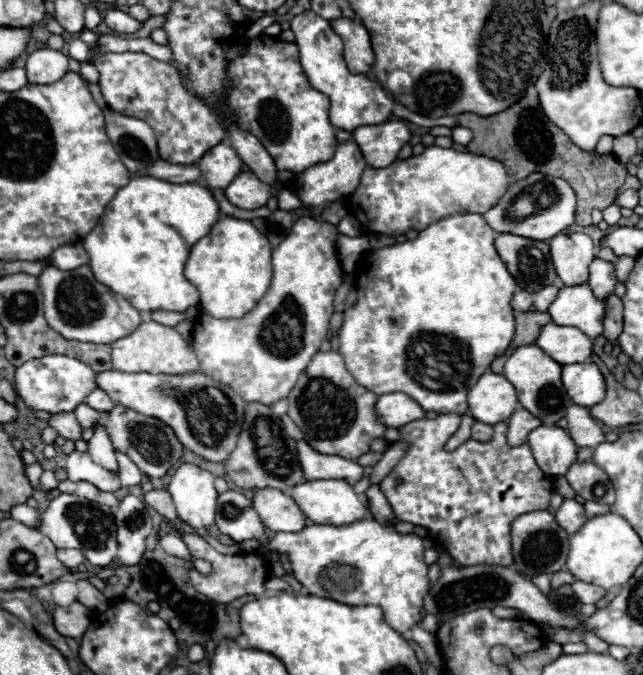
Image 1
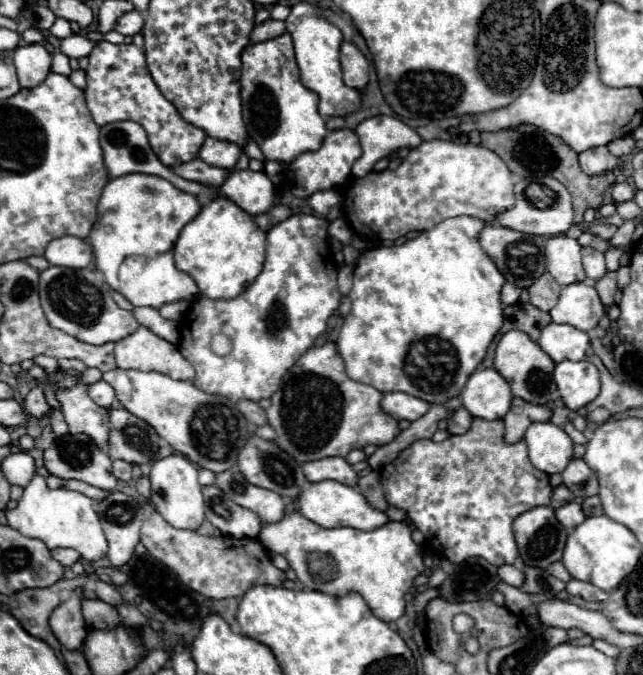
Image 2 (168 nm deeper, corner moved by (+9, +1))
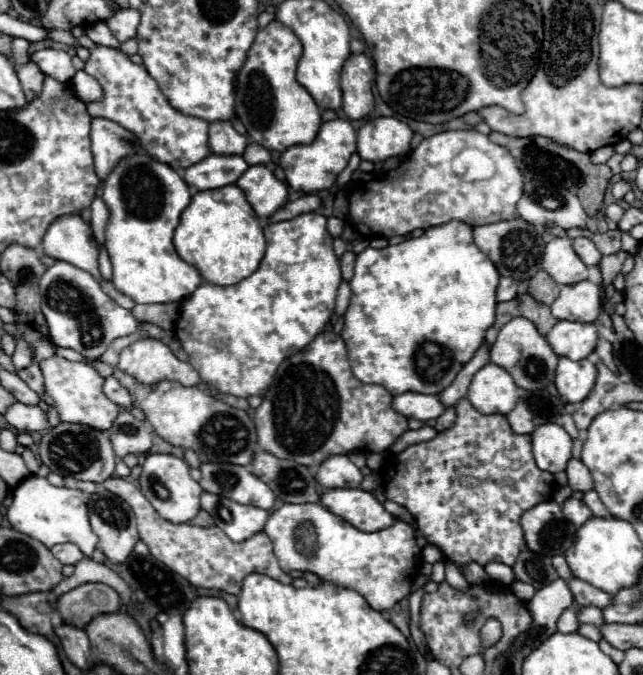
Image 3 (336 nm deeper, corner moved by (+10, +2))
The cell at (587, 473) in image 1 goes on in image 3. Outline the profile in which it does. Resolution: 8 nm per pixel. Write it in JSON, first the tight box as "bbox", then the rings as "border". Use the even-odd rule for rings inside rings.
{"bbox":[566,458,594,492],"border":[[[572,458],[568,462],[568,468],[566,468],[566,474],[568,474],[568,486],[572,490],[580,490],[580,492],[588,492],[594,482],[592,482],[592,474],[590,470],[576,458]]]}

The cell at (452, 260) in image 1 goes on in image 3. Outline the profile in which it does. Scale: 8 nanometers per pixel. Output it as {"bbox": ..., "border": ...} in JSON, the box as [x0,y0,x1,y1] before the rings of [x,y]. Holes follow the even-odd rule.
{"bbox":[342,220,500,396],"border":[[[458,220],[446,222],[442,226],[432,226],[432,228],[424,230],[424,234],[420,238],[408,238],[408,240],[396,244],[396,246],[386,246],[382,250],[366,248],[364,252],[360,252],[356,256],[354,276],[350,280],[352,298],[350,298],[350,306],[348,306],[346,314],[344,314],[344,328],[342,328],[342,338],[344,338],[346,346],[348,346],[348,360],[350,360],[354,376],[358,380],[366,382],[366,384],[380,384],[380,386],[384,386],[386,390],[392,392],[392,396],[398,396],[398,394],[404,394],[404,392],[440,394],[444,388],[448,388],[452,384],[452,380],[462,370],[462,366],[474,356],[474,352],[484,342],[486,330],[494,324],[498,280],[500,280],[500,274],[498,274],[498,270],[494,270],[494,264],[486,258],[486,254],[482,254],[482,250],[478,250],[478,246],[474,246],[472,228],[466,226],[464,222],[458,222]]]}

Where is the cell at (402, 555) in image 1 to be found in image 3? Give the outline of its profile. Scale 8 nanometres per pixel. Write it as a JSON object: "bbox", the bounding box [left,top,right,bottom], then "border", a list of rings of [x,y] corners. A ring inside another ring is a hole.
{"bbox":[264,504,420,612],"border":[[[282,504],[270,514],[264,532],[272,540],[284,572],[314,572],[326,582],[356,590],[378,612],[390,610],[410,594],[410,584],[420,564],[414,528],[402,520],[370,534],[350,526],[322,504]]]}

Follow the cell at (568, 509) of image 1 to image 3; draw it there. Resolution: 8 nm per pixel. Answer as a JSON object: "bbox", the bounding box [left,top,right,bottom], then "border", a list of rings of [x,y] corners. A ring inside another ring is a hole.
{"bbox":[562,498,592,526],"border":[[[568,498],[568,500],[562,504],[562,510],[564,510],[566,518],[568,518],[570,522],[574,522],[576,526],[582,526],[582,524],[592,516],[590,508],[588,508],[582,500],[576,500],[576,498]]]}

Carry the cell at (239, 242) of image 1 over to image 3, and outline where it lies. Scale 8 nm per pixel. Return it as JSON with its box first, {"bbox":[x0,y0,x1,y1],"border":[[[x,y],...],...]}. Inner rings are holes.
{"bbox":[174,184,266,286],"border":[[[228,184],[192,196],[192,202],[180,214],[180,224],[174,232],[174,248],[184,262],[198,268],[206,282],[228,286],[248,278],[258,268],[266,250],[266,238],[244,192],[236,184]]]}

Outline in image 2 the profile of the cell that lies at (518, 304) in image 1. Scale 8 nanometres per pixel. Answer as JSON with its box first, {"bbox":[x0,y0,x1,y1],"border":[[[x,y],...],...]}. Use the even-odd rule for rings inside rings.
{"bbox":[501,283,521,305],"border":[[[505,283],[501,289],[501,301],[505,305],[515,305],[519,301],[519,295],[521,295],[521,289],[515,287],[513,283]]]}

